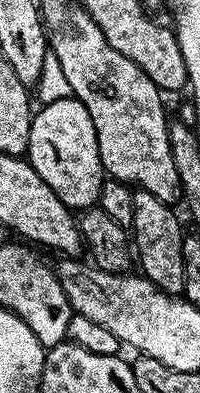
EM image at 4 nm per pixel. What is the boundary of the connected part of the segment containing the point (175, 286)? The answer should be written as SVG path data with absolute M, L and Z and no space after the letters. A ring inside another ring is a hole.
M135 190L132 197L132 225L129 230L132 232L137 266L138 263L142 266L141 274L162 291L181 296L184 289L184 230L182 231L182 223L174 210L171 204L160 201L160 197L155 197L153 193Z

